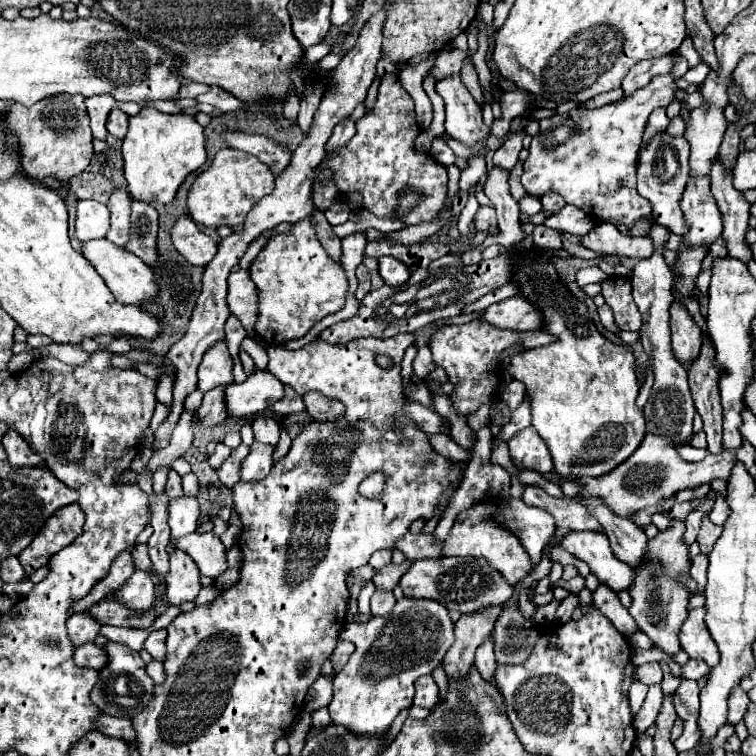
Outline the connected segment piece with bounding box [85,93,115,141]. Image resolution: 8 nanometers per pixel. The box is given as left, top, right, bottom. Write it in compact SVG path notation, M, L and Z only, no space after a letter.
M105 93L105 95L95 95L95 97L89 97L85 101L87 105L87 113L91 117L91 129L93 129L93 137L105 141L107 137L107 129L105 129L105 123L107 123L107 115L111 113L111 109L115 107L115 99Z

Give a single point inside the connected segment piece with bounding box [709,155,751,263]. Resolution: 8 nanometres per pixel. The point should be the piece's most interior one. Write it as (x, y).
(735, 209)

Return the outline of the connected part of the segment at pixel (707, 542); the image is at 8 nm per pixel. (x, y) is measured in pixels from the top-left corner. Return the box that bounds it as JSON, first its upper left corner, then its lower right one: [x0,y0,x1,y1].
[697,515,723,555]

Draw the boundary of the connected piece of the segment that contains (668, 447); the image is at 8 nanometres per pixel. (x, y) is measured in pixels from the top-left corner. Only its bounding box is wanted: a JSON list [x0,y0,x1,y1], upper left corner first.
[541,433,755,517]

